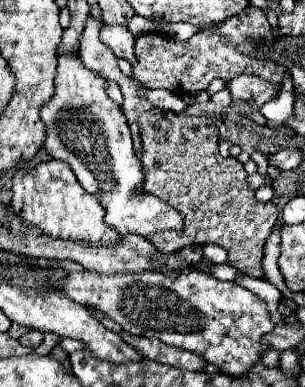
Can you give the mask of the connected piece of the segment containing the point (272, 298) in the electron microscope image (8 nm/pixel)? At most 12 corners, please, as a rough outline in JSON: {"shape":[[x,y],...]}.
{"shape":[[238,278],[238,284],[252,290],[268,304],[276,324],[284,318],[278,314],[282,292],[266,280]]}

